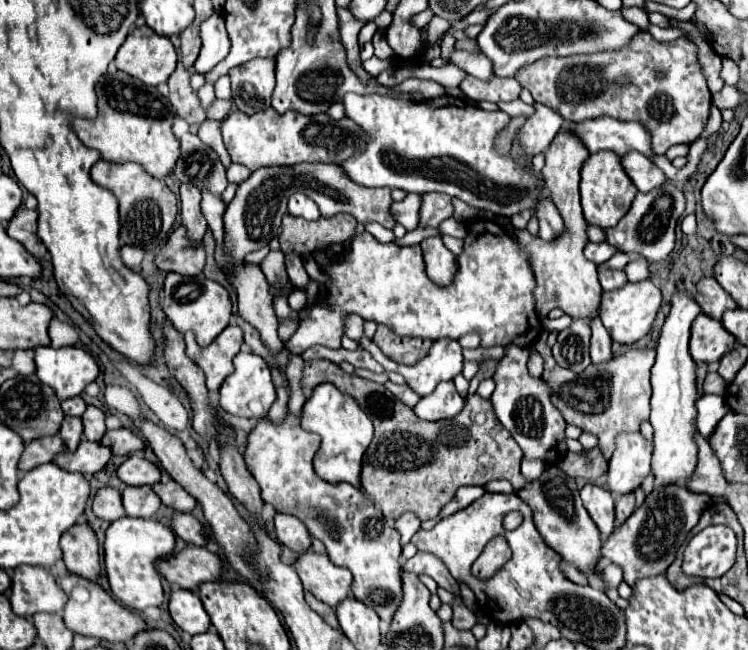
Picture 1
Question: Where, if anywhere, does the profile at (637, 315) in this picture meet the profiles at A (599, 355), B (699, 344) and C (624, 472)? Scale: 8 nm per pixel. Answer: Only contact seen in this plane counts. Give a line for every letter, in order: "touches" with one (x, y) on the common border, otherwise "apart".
A: touches (605, 328)
B: apart
C: apart

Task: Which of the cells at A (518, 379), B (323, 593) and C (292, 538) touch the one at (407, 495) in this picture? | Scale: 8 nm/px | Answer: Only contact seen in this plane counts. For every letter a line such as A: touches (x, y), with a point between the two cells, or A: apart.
A: touches (505, 428)
B: apart
C: apart

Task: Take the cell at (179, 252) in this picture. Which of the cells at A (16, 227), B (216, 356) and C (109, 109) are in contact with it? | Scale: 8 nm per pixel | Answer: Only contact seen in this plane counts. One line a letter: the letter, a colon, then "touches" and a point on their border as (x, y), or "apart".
A: apart
B: apart
C: apart

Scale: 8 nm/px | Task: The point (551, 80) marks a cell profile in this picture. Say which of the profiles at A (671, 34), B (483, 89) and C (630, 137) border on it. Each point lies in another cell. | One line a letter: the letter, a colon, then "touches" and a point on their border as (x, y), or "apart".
A: touches (662, 41)
B: touches (518, 82)
C: touches (623, 120)

